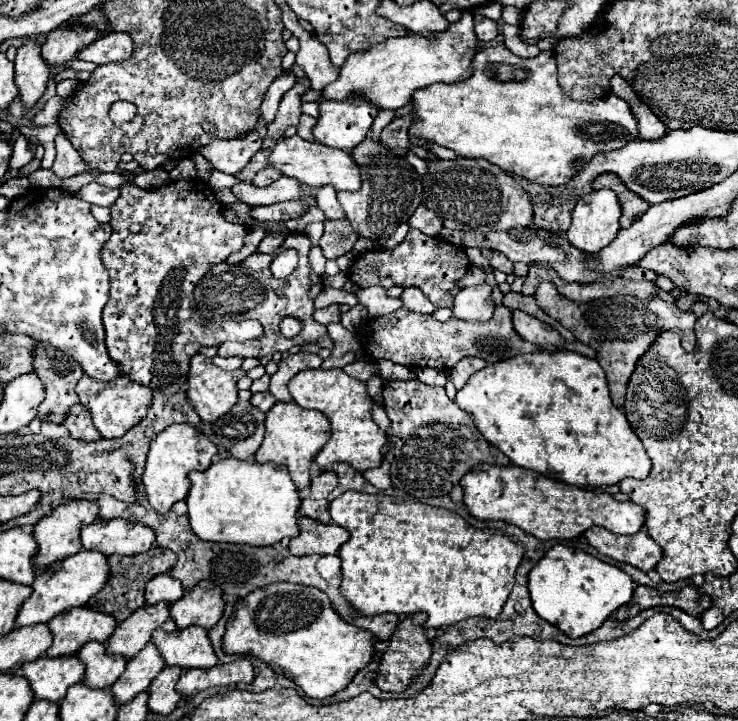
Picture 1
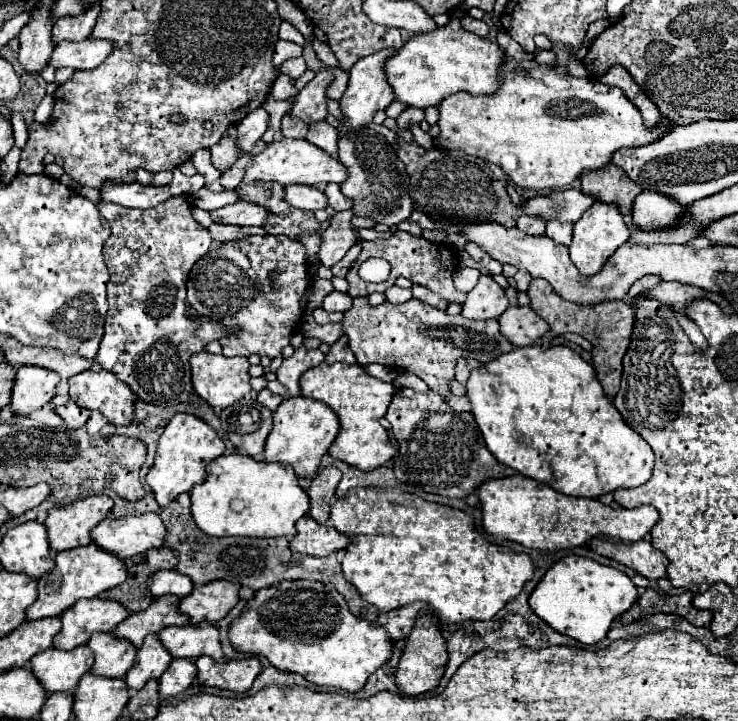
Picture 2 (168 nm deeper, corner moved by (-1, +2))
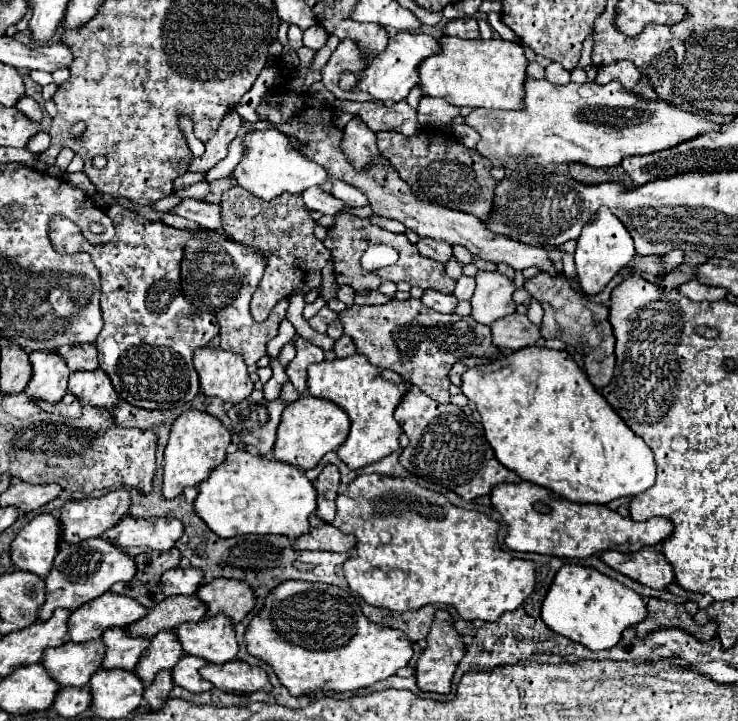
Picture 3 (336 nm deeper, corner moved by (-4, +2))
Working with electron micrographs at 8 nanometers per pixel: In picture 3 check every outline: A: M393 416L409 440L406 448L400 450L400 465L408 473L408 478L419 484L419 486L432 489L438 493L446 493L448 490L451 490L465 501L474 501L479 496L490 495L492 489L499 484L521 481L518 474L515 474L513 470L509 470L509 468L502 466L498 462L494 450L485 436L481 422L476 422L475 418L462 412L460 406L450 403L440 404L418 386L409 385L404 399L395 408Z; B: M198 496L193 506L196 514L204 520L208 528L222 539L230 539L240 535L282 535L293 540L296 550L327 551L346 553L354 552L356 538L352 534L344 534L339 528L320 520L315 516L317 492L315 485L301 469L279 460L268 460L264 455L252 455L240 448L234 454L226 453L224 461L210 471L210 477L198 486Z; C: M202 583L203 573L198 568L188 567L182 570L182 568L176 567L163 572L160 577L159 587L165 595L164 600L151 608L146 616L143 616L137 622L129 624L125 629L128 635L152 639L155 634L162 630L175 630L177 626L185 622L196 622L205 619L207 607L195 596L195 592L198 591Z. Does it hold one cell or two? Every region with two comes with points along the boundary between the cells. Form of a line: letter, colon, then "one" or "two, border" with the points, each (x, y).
A: one
B: two, border (314, 513), (308, 518), (309, 529), (293, 541)
C: two, border (194, 595), (173, 594), (165, 597)

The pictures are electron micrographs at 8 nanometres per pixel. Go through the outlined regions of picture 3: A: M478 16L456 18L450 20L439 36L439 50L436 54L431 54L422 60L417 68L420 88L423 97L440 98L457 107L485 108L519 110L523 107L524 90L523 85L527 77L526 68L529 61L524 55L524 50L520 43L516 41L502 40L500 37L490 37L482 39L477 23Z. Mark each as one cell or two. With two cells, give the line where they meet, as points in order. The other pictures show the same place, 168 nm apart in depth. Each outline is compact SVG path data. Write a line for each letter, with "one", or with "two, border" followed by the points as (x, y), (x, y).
A: two, border (442, 34), (465, 38), (478, 37)

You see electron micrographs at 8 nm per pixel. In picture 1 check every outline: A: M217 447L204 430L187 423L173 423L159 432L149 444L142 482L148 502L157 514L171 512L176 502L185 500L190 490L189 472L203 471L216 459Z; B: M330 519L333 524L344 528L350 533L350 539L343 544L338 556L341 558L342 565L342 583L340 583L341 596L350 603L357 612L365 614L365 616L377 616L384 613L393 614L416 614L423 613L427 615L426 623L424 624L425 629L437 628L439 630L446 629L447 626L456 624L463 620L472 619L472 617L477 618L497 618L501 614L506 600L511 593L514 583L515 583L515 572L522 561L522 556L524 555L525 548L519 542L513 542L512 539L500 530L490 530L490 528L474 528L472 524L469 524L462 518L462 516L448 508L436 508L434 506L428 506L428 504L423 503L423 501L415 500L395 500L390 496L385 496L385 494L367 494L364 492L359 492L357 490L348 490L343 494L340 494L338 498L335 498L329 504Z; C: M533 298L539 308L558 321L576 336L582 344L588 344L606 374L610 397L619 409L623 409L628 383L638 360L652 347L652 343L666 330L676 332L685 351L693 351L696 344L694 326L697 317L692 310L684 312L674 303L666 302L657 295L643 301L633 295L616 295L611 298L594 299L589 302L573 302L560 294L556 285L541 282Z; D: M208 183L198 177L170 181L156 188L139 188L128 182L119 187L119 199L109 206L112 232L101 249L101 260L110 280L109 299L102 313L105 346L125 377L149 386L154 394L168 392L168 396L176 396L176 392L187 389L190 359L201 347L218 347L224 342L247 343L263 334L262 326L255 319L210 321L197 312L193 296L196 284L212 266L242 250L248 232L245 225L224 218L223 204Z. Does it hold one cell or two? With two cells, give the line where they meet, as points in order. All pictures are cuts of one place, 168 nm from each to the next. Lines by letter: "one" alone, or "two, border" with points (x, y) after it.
A: one
B: one
C: one
D: one

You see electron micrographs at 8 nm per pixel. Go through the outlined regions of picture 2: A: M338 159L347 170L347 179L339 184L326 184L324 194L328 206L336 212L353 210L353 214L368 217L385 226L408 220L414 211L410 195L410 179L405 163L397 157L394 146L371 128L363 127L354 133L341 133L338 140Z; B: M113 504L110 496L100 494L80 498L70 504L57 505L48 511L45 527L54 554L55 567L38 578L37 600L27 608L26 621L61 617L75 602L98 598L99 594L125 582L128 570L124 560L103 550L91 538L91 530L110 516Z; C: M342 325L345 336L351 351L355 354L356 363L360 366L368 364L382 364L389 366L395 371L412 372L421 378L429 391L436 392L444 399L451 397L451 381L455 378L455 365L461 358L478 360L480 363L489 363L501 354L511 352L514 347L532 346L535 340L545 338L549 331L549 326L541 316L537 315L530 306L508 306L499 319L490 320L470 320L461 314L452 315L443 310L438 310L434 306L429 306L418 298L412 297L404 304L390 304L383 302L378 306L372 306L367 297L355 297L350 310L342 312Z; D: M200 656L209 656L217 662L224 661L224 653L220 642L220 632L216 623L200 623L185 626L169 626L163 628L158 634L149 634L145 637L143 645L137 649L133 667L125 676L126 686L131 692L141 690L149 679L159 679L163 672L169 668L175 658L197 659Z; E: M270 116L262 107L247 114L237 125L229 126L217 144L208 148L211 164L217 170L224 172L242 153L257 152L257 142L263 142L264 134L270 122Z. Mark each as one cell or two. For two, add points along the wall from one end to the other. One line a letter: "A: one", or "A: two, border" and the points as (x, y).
A: two, border (340, 185), (339, 189), (353, 201), (352, 208)
B: two, border (91, 540), (88, 544), (70, 547), (54, 554)
C: two, border (497, 319), (500, 333), (513, 347)
D: two, border (158, 634), (160, 642), (174, 658)
E: two, border (236, 125), (235, 142), (237, 149), (241, 153)

